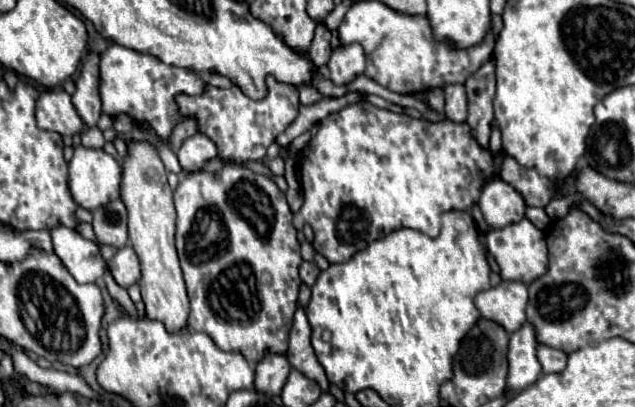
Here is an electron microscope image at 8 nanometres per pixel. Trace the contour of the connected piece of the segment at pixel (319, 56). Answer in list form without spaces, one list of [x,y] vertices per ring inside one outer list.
[[[317,25],[315,39],[309,49],[309,57],[315,67],[325,67],[331,57],[331,33],[323,25]]]

